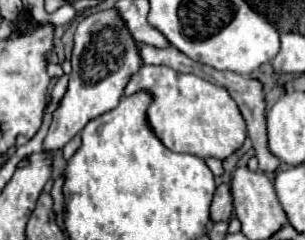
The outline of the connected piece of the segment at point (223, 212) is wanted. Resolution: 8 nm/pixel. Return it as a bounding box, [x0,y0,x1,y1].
[211,185,233,221]

